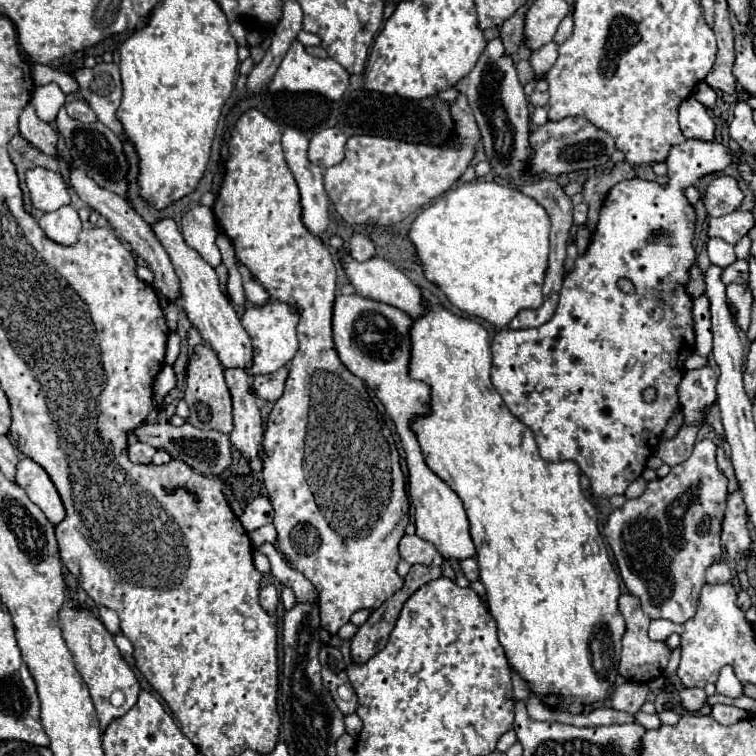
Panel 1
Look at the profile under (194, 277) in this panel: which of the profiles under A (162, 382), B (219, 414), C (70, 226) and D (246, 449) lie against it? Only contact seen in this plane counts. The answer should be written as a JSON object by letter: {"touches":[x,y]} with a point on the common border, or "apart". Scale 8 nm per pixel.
{"A":"apart","B":{"touches":[215,352]},"C":"apart","D":{"touches":[236,367]}}

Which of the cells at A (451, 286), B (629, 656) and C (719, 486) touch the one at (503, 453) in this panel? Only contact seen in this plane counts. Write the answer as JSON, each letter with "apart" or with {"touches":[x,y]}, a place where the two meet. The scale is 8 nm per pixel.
{"A":{"touches":[471,317]},"B":{"touches":[623,633]},"C":{"touches":[616,571]}}

